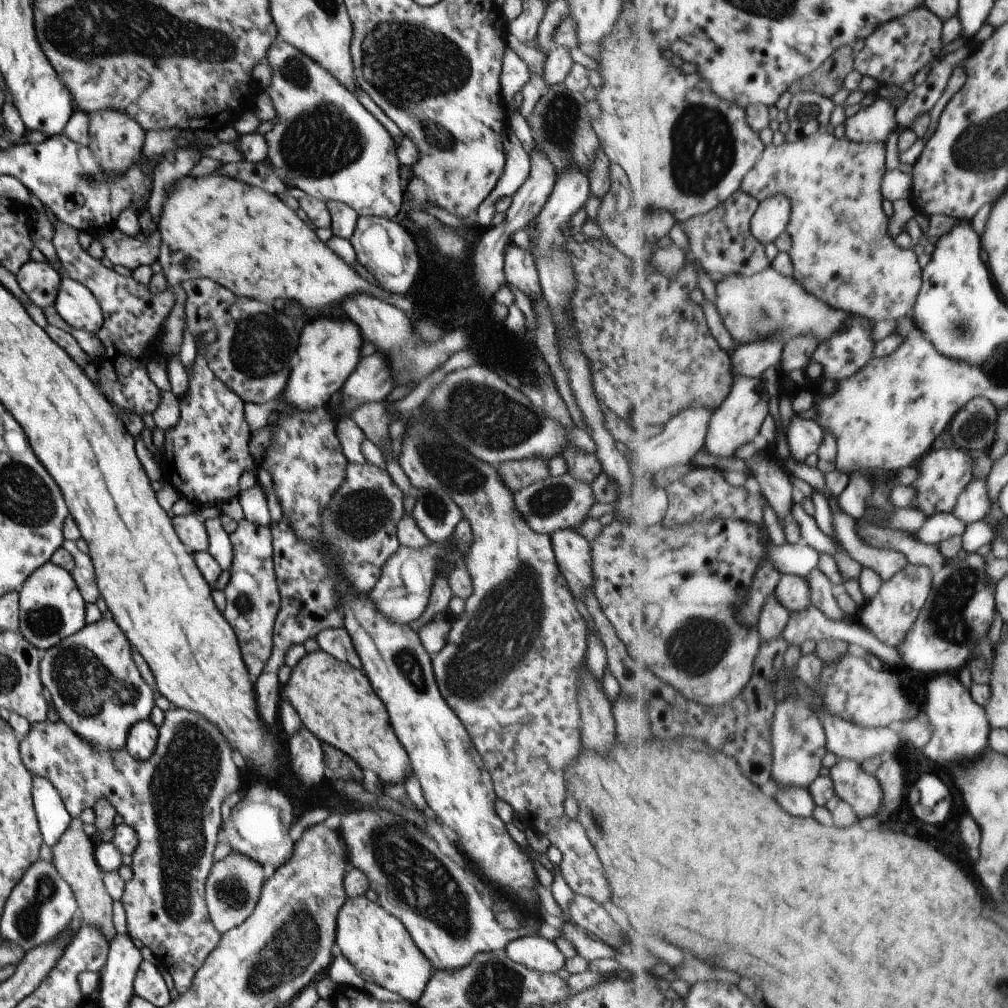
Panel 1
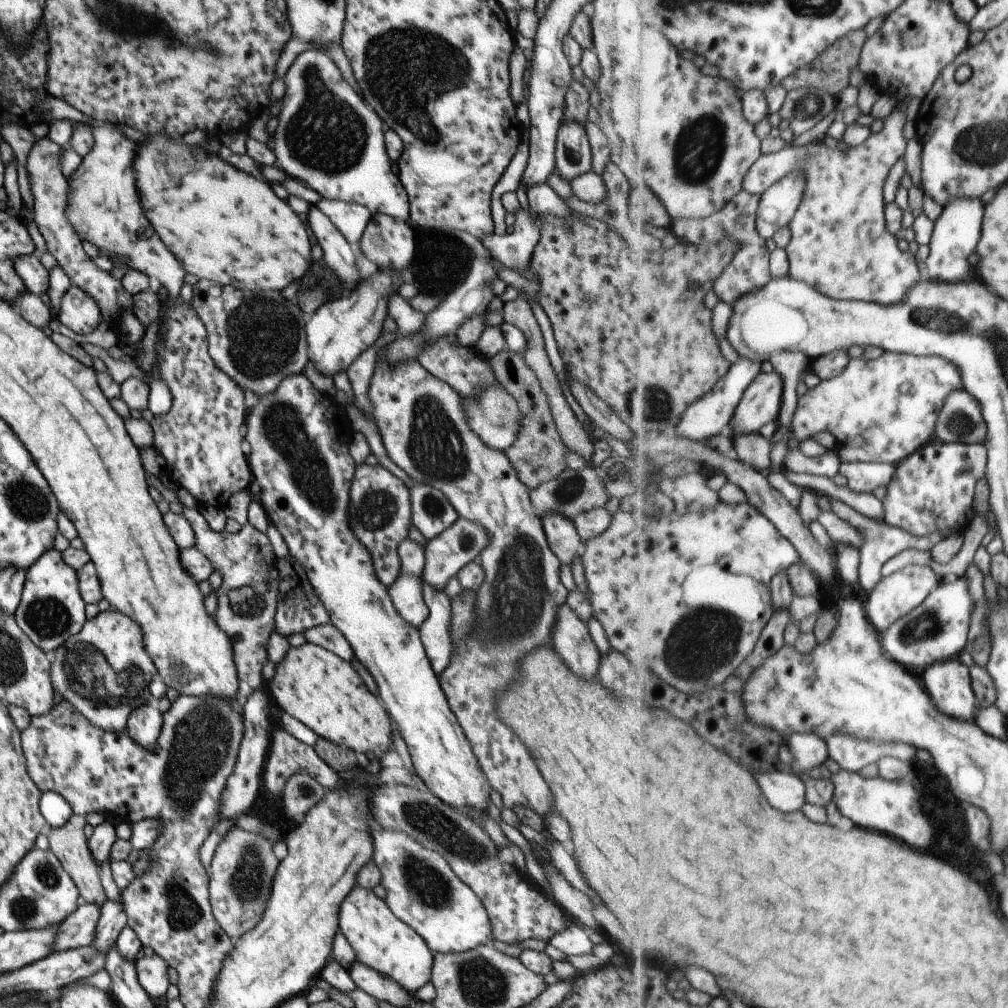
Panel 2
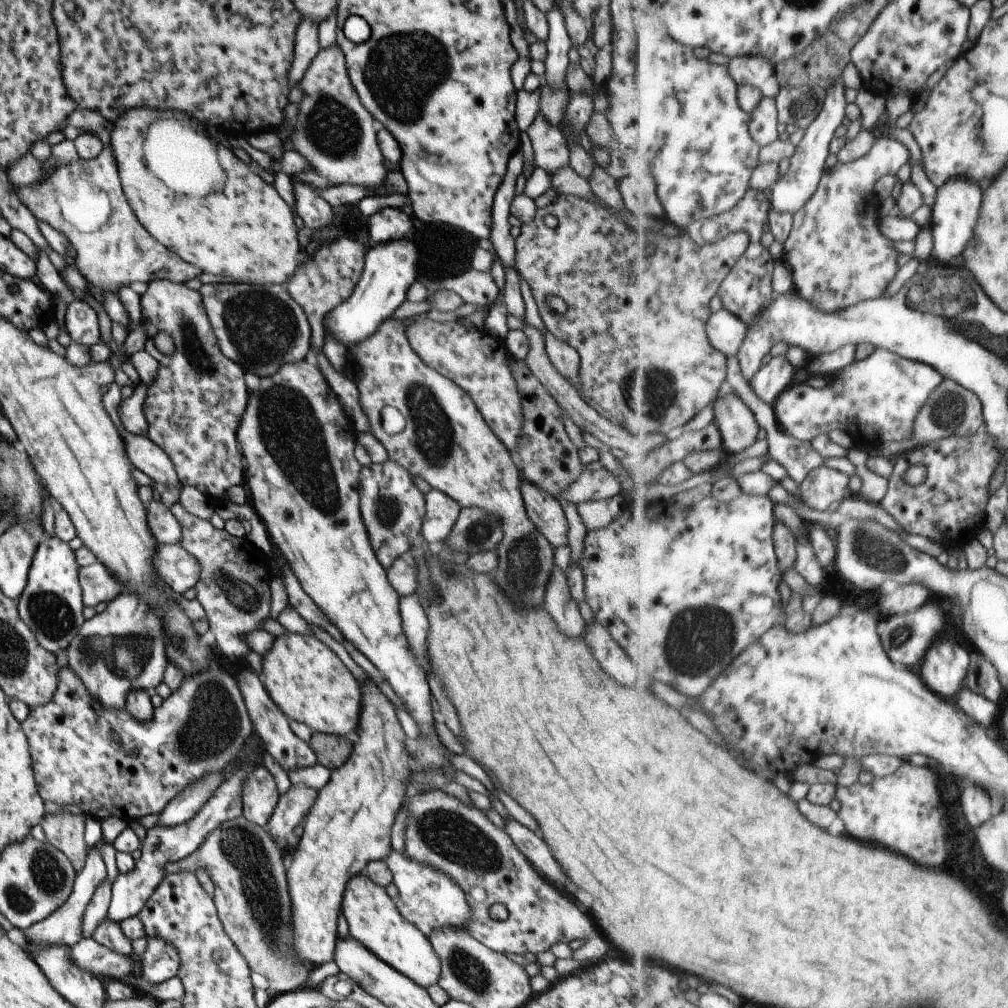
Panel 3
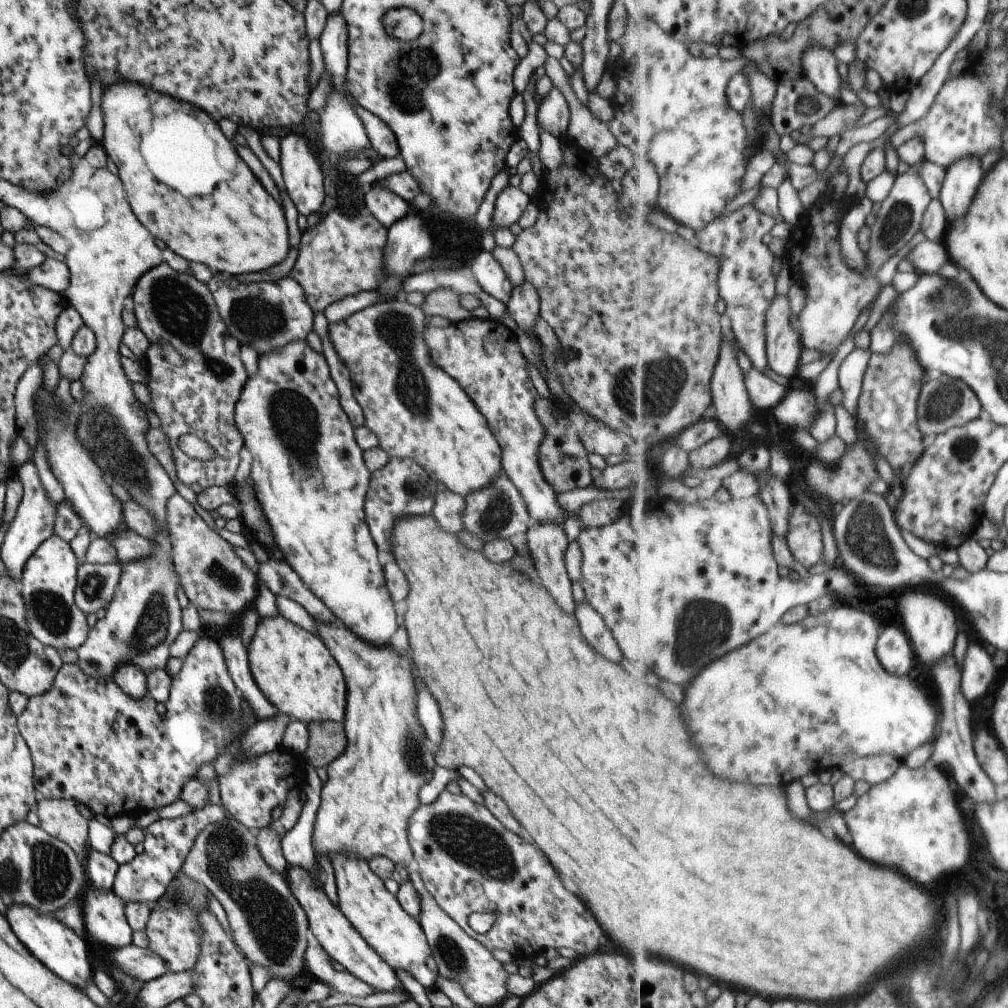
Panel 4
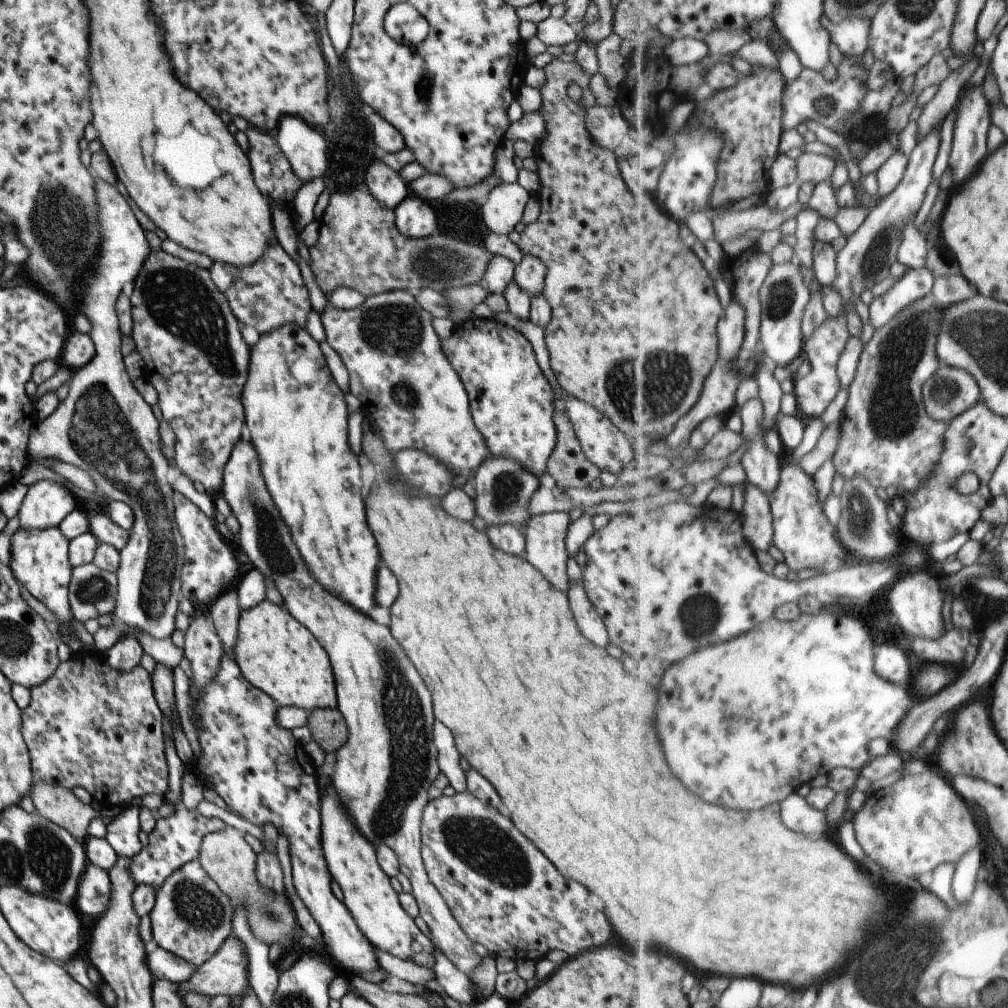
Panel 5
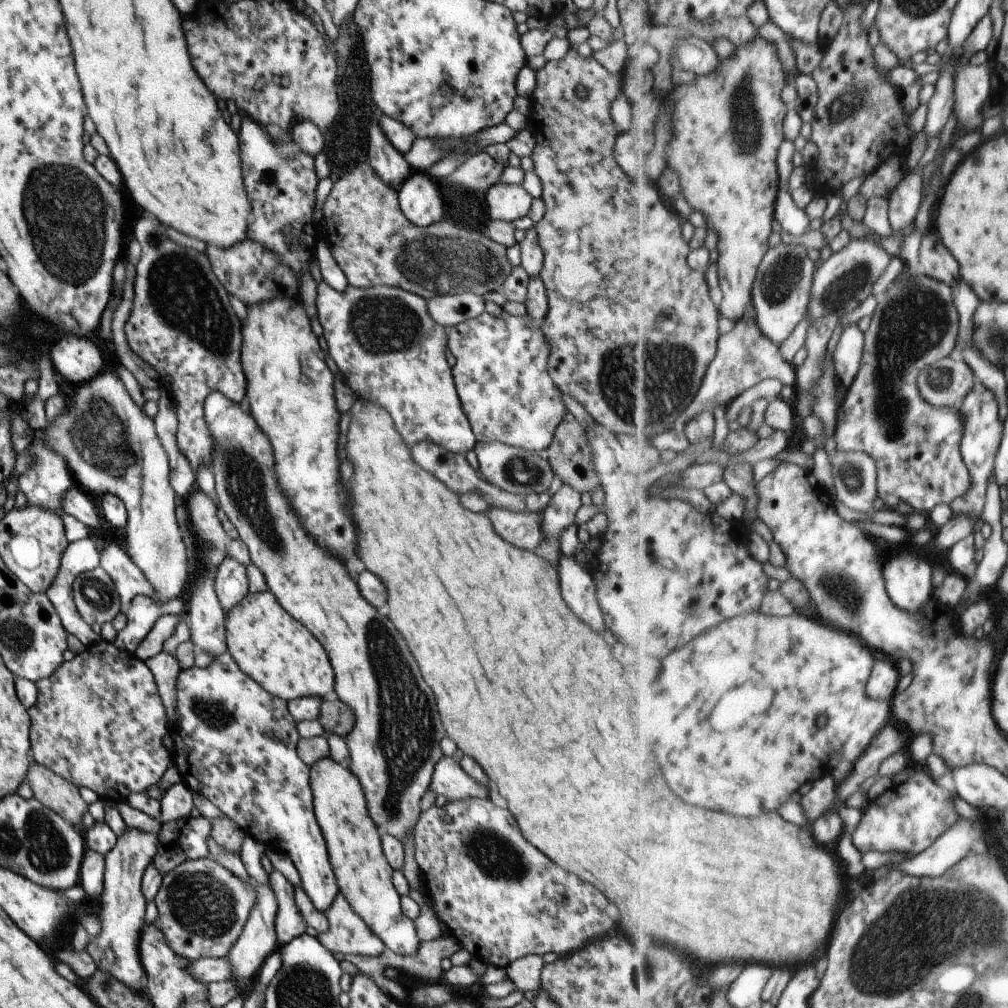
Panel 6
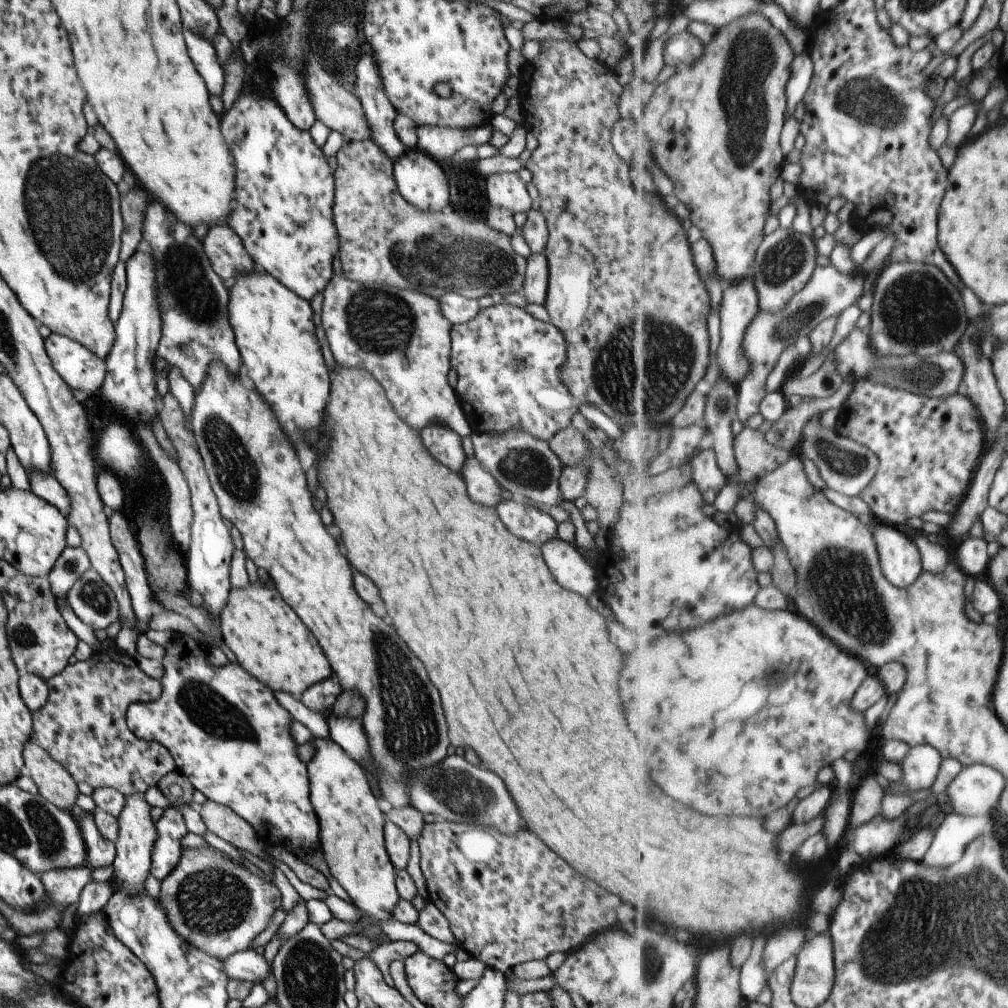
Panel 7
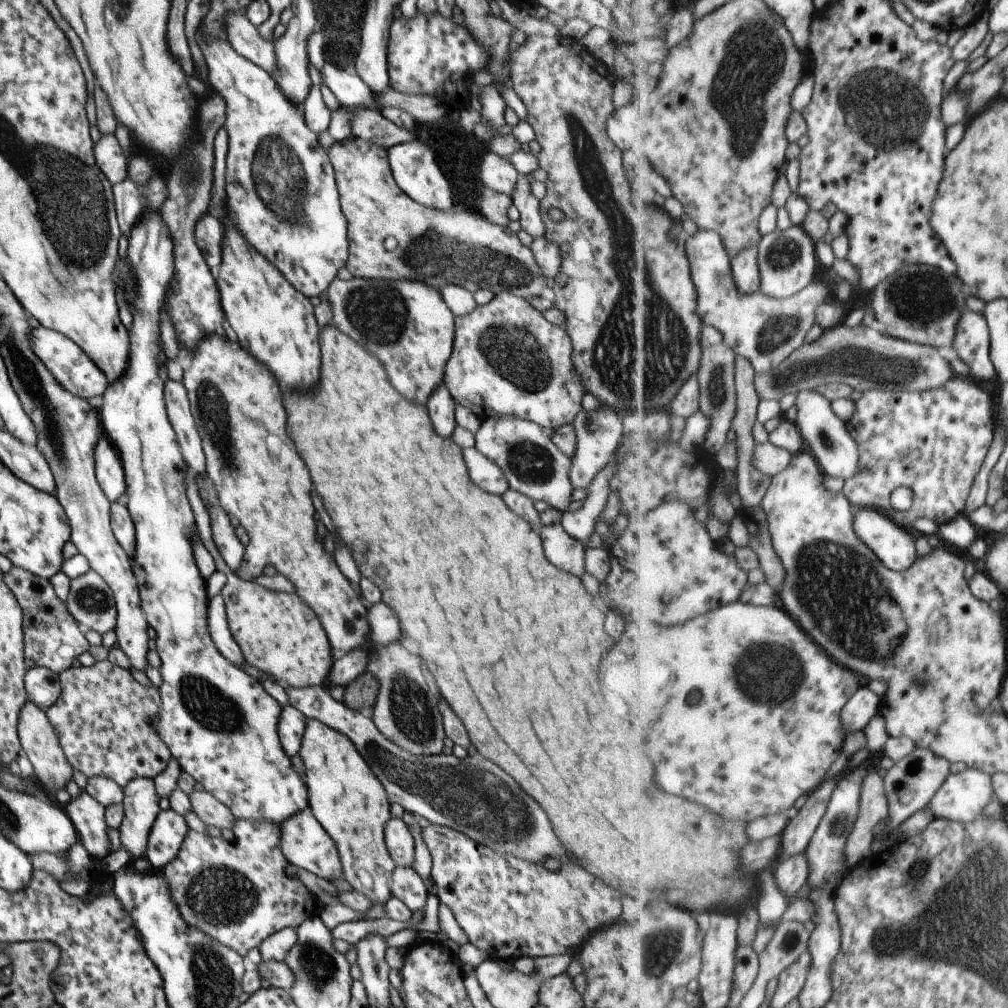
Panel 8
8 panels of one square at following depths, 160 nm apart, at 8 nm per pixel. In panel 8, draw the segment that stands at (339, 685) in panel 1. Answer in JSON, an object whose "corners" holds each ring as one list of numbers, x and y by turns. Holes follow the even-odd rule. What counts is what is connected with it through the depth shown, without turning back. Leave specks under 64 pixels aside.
{"corners":[[194,471,183,472,185,495,193,513,198,538,213,559,216,571,223,572,226,583,219,594,224,602,226,623,231,638,238,644,244,662,271,674,275,682,287,687,319,686,330,672,332,656,329,641,316,617,295,593,277,592,251,581,242,581,224,562,217,550,209,526,209,518,195,484]]}

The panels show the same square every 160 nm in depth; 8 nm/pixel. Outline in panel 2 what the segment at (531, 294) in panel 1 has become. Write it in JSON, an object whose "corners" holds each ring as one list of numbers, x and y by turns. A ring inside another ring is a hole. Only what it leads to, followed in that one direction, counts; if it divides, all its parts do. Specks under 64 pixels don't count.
{"corners":[[523,207,514,212,514,217,511,234,491,234,479,240,491,258,496,258,507,268,527,268,531,251,540,237,539,226,536,218]]}

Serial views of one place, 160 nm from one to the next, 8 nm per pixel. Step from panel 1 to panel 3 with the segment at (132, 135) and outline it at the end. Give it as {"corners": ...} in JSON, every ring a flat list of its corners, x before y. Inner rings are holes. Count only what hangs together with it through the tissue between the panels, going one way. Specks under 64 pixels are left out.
{"corners":[[109,144,101,148,96,158,78,158,60,166,41,184,11,184,11,188,36,220,47,222,71,242,75,250,74,268,89,284,84,293,99,303,101,292,105,290,115,293,121,286,133,282,147,284,153,280,185,284,202,273,159,244,139,224,121,191,117,164]]}

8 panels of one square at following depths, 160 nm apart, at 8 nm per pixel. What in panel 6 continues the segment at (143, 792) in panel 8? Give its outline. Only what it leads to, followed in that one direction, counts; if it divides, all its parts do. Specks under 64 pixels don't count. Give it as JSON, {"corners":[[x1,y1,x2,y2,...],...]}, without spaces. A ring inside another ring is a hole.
{"corners":[[126,826,116,838,113,848,104,854,102,891,97,898,101,901,101,909,97,914,101,933,90,937,85,948,99,970,108,972,121,984,128,986,128,989,141,994,144,994,144,972,138,955,138,936,144,922,146,900,141,892,140,880,157,851,156,832,144,832]]}

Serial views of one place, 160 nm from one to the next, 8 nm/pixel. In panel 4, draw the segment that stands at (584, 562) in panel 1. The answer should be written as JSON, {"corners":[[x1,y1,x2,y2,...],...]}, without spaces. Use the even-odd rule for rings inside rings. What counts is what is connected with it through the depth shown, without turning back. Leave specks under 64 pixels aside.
{"corners":[[487,317,469,318,443,328,427,323,423,338,431,360,459,383,487,421,500,448,501,470,519,491,531,522,563,524,567,514,557,506,556,493,544,480,539,468,538,446,544,437,544,428,534,411,534,402,539,396,529,379,526,358,515,334,497,319]]}

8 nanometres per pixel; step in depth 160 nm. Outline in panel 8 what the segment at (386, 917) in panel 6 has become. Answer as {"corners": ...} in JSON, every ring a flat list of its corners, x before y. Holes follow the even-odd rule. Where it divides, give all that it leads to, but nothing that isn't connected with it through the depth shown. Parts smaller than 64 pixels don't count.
{"corners":[[306,719,305,724,298,755,304,766,302,777,306,786,308,807,337,849,342,877,354,891,361,892,369,898,372,904,384,904,391,896,390,876,395,867,384,843,384,826,390,817,390,803,385,789,347,737,319,720]]}

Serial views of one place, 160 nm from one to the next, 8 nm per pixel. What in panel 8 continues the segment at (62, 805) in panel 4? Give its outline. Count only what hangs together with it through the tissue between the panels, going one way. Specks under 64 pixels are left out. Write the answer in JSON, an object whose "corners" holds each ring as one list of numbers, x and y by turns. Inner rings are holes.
{"corners":[[25,701,22,708,19,709,19,722,17,722,16,729,21,752,27,756,27,760,32,765,33,778,41,784,45,798,51,799,57,789,65,788,65,785,71,779,73,769,60,749,57,735,48,721,45,711,38,709,31,701]]}

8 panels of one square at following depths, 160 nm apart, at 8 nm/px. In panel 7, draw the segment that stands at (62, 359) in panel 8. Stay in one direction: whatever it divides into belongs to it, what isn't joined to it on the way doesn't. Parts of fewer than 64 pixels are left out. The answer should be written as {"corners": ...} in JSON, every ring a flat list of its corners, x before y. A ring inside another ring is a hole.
{"corners":[[50,333,43,339,53,370,71,390,97,395,104,381,104,360,65,335]]}

